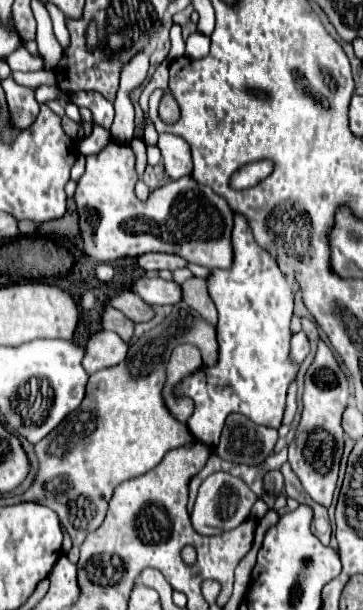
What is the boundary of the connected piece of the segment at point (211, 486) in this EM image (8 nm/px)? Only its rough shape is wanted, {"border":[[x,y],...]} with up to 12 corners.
{"border":[[240,478],[204,480],[190,514],[202,536],[232,530],[258,496]]}

